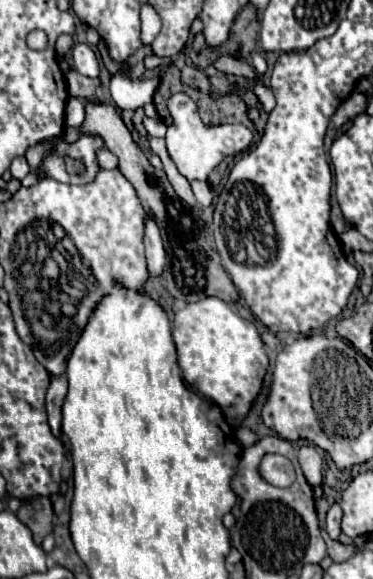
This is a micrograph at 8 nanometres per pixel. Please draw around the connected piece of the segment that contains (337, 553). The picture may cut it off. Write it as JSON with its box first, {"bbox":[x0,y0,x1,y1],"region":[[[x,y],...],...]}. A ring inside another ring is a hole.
{"bbox":[323,530,357,562],"region":[[[323,530],[323,538],[327,542],[327,552],[329,552],[329,556],[331,556],[333,562],[345,562],[347,558],[351,558],[357,552],[357,548],[353,544],[347,544],[345,546],[345,544],[341,544],[337,540],[331,540],[325,530]]]}

